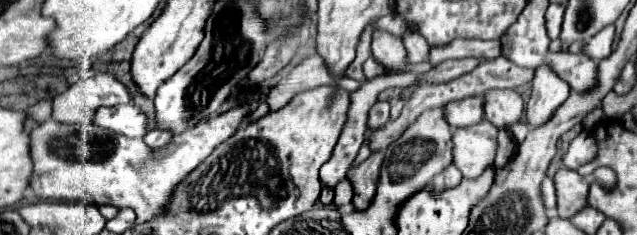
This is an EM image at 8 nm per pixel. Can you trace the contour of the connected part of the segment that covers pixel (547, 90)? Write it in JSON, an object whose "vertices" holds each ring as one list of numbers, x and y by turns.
{"vertices":[[540,66,532,80,532,98,526,104,528,126,534,130,546,124,554,116,554,110,564,104,568,94,570,88,566,82,562,82,548,66]]}

